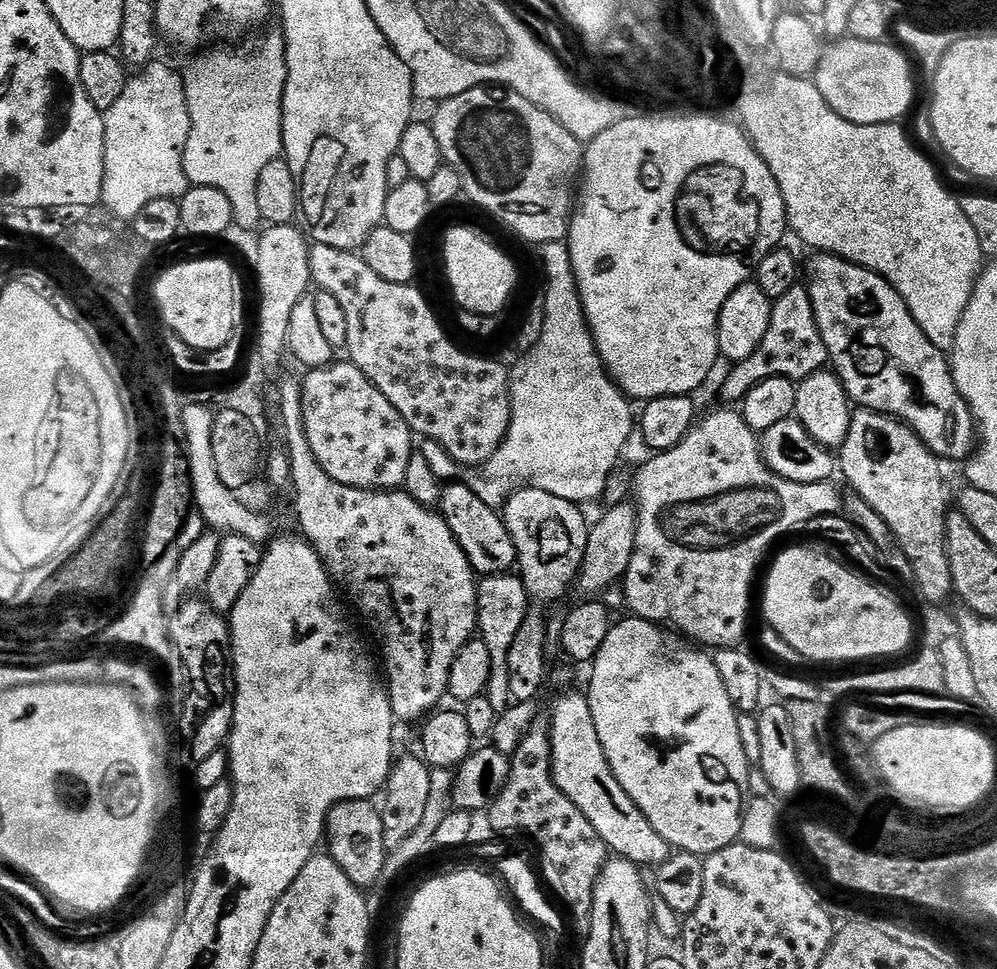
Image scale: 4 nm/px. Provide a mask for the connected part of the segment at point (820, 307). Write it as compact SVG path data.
M827 254L813 255L813 260L806 264L806 287L810 294L810 302L814 306L814 314L818 322L818 330L822 334L822 342L826 342L826 350L828 351L828 364L831 371L844 384L844 389L848 395L848 399L852 401L857 409L868 408L872 412L881 412L887 416L892 416L896 420L900 420L907 428L913 428L918 434L918 438L922 438L922 442L928 449L937 456L941 461L960 460L967 461L968 457L973 455L974 449L978 443L978 433L976 431L976 421L972 418L972 408L962 398L962 394L958 390L958 386L952 377L952 365L949 357L945 355L941 349L934 346L934 342L930 342L930 338L926 338L926 334L922 334L922 326L918 326L918 322L914 322L914 318L910 314L910 310L906 306L906 302L902 302L902 298L890 286L890 282L886 282L886 278L882 278L878 274L874 274L870 270L866 270L862 266L852 264L848 260L843 260L837 256Z

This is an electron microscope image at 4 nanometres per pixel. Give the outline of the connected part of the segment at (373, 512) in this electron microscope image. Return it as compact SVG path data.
M292 376L280 384L280 424L284 427L282 448L290 462L290 493L296 507L296 520L300 523L299 535L316 551L333 581L343 591L344 588L348 591L353 606L368 623L380 647L382 676L386 681L393 717L397 721L423 721L439 705L436 703L448 696L450 666L454 666L454 658L458 658L469 640L477 635L478 577L458 538L454 538L439 511L420 505L403 490L347 488L342 486L342 482L334 482L330 474L318 466L318 458L314 458L314 450L310 450L310 442L306 442L302 418L303 393L301 381Z

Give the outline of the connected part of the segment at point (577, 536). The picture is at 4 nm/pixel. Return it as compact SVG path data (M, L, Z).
M521 488L519 492L513 492L502 509L506 530L510 530L510 538L514 538L518 576L524 581L525 589L535 603L537 600L540 604L552 604L567 594L571 584L573 587L577 583L590 531L589 521L584 521L580 512L583 511L566 498L546 494L546 490L537 488Z

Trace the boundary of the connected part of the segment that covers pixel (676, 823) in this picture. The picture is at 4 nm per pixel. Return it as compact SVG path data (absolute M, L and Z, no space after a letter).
M617 619L613 623L612 629L606 634L606 642L602 642L602 650L598 650L595 660L590 664L592 681L589 682L588 688L586 687L586 695L590 714L594 718L594 730L598 730L598 742L602 742L602 750L606 750L606 762L610 762L610 770L614 770L614 778L618 778L622 790L626 790L626 794L634 798L638 810L646 814L650 826L654 826L654 830L658 830L658 834L662 834L662 838L666 843L671 844L673 849L692 852L695 856L705 858L740 840L746 797L749 795L750 765L746 753L742 750L742 737L738 735L738 713L730 702L730 694L726 694L726 686L718 675L716 661L707 651L693 646L675 631L665 630L659 624L652 624L648 620L627 619Z

